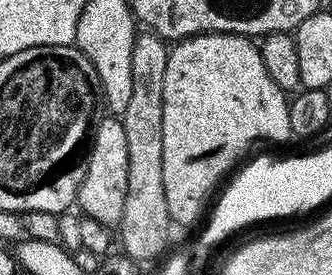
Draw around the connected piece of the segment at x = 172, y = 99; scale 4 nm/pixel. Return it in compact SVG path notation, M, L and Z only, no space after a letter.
M205 33L194 35L190 39L181 39L169 50L168 60L166 61L166 81L162 88L162 185L166 189L166 205L170 205L170 217L174 222L180 223L185 229L188 229L191 228L191 223L199 221L204 206L206 206L206 211L214 192L221 186L220 178L224 174L227 176L237 166L236 158L251 143L256 143L259 139L269 139L272 143L284 143L287 139L291 140L293 138L290 129L289 102L289 96L280 91L278 85L274 85L274 81L270 81L270 73L266 73L266 65L262 65L259 46L251 38L231 33Z

